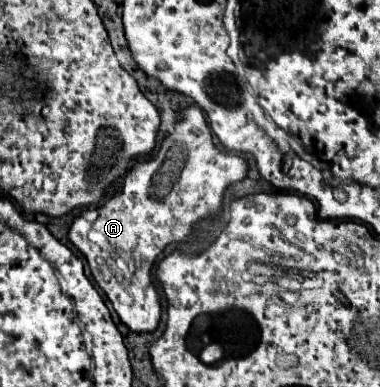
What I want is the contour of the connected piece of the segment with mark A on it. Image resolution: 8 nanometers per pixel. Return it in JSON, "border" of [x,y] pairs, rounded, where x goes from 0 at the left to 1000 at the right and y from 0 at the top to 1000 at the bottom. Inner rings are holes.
{"border":[[[503,274],[482,284],[482,310],[461,326],[455,346],[429,362],[424,388],[403,398],[392,419],[366,419],[329,450],[318,496],[308,506],[297,506],[266,537],[218,543],[218,553],[192,568],[182,620],[224,656],[245,724],[282,760],[318,832],[334,837],[345,858],[397,858],[418,837],[424,780],[397,729],[397,693],[413,656],[424,656],[439,630],[497,615],[503,589],[518,568],[571,553],[582,543],[592,486],[645,460],[645,444],[650,419],[634,403],[576,393],[566,382],[534,289],[518,274]]]}

